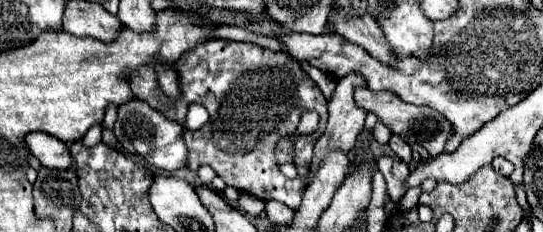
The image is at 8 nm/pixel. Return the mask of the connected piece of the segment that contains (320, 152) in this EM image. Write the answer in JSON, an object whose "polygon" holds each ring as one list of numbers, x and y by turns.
{"polygon":[[357,71,345,75,337,81,337,89,335,89,333,97,329,99,327,129,315,143,315,155,313,155,313,163,311,163,307,181,313,179,317,165,321,163,321,159,325,157,325,153,329,149,339,147,347,153,355,145,357,135,363,131,367,113,365,113,365,109,357,107,357,103,353,101,353,89,359,89,359,87,367,87,367,81]]}

